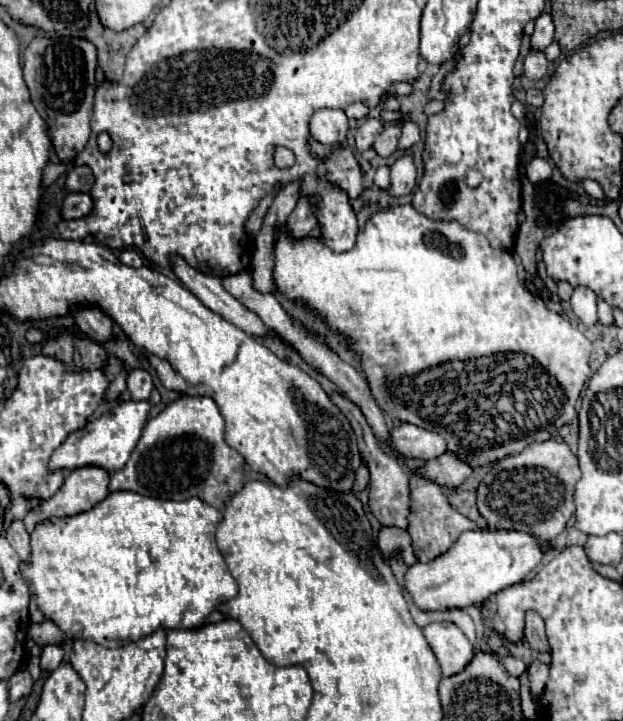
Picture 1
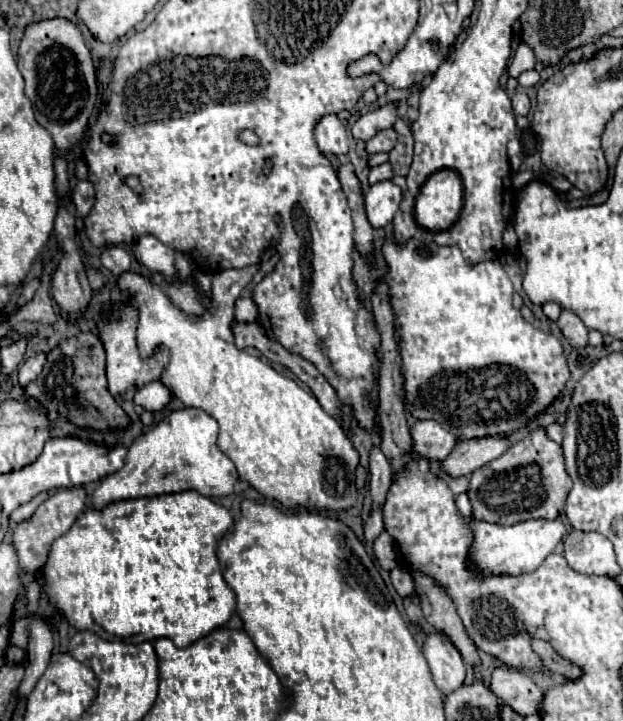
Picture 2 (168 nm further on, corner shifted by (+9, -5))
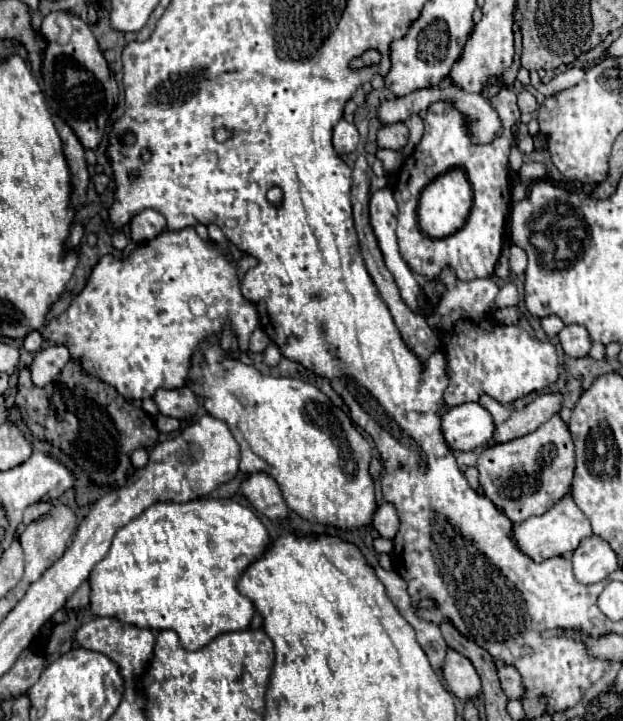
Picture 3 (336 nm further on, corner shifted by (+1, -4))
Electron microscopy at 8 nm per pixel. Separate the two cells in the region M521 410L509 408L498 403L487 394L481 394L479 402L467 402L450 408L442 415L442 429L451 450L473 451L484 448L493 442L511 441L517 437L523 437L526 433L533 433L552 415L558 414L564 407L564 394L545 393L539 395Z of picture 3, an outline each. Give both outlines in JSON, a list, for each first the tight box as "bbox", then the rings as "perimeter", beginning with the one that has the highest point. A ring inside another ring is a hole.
[{"bbox":[478,394,564,444],"perimeter":[[[481,394],[478,403],[488,409],[495,420],[496,431],[490,440],[490,444],[493,444],[493,442],[511,441],[523,437],[526,433],[533,433],[533,430],[549,421],[552,415],[561,411],[564,407],[564,394],[539,395],[521,410],[498,403],[487,394]]]},{"bbox":[442,402,496,452],"perimeter":[[[467,402],[442,415],[442,429],[451,450],[468,452],[490,444],[496,426],[488,409],[478,402]]]}]

